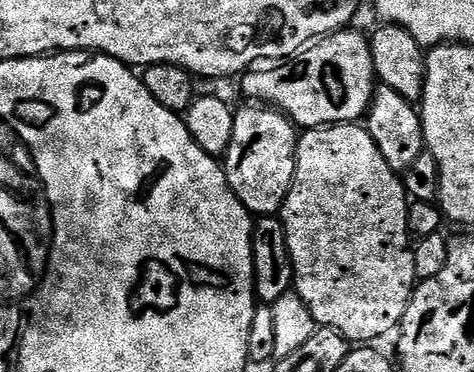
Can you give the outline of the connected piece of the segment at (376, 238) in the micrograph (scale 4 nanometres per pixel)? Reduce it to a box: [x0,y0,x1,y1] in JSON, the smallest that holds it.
[283,122,419,342]

